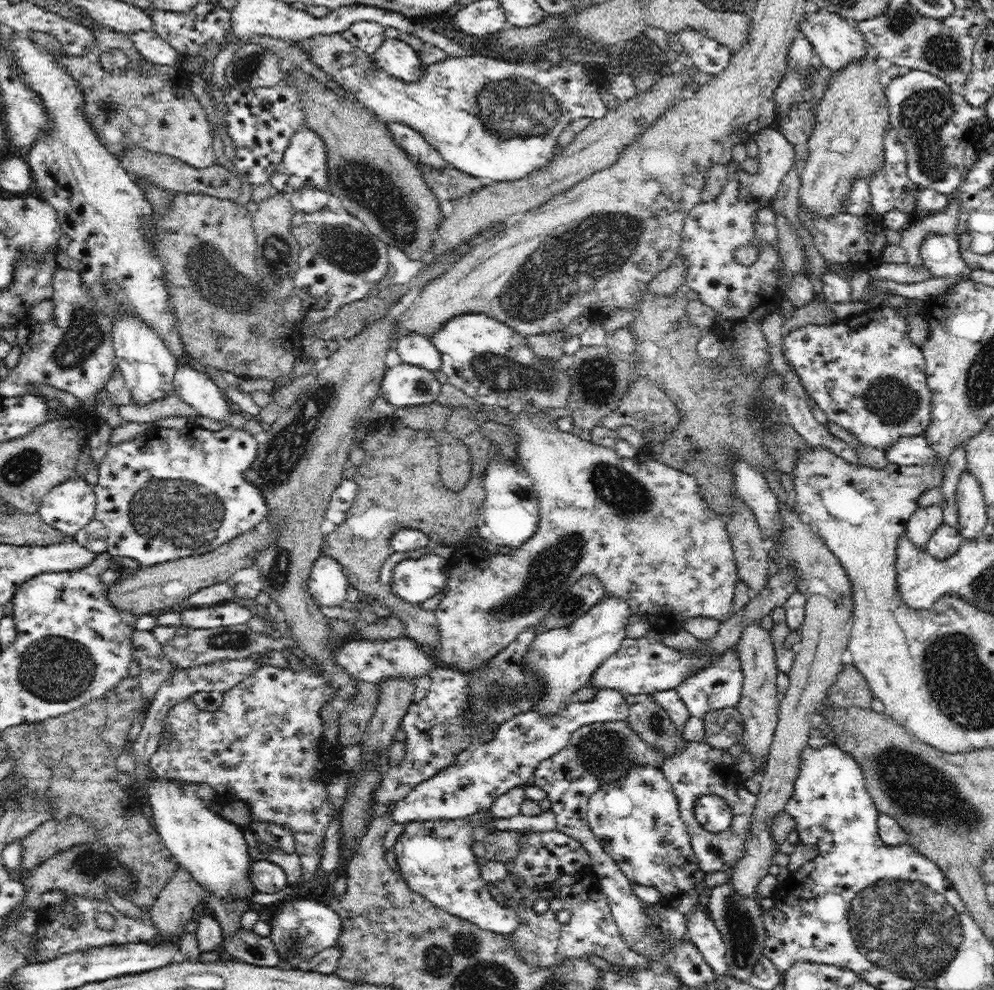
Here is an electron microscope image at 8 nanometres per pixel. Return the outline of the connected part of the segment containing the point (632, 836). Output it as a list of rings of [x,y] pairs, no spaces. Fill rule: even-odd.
[[[652,763],[636,765],[636,768],[626,773],[624,780],[614,780],[610,784],[600,786],[600,790],[589,799],[587,820],[592,833],[602,844],[604,852],[612,856],[630,881],[653,886],[659,890],[661,895],[658,903],[652,905],[655,916],[651,919],[652,925],[658,927],[656,933],[668,935],[674,943],[690,939],[687,935],[688,918],[694,910],[701,907],[693,879],[696,870],[700,869],[699,862],[693,852],[687,826],[681,820],[676,794],[660,768]]]

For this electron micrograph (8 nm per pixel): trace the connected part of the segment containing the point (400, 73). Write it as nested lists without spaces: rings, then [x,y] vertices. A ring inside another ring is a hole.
[[[386,38],[374,58],[378,67],[402,82],[416,82],[426,74],[426,65],[420,61],[418,53],[398,38]]]

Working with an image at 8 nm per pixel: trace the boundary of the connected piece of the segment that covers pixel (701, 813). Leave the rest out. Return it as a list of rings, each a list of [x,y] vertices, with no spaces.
[[[714,795],[702,796],[694,802],[696,821],[712,834],[728,831],[731,828],[732,810],[724,798]]]

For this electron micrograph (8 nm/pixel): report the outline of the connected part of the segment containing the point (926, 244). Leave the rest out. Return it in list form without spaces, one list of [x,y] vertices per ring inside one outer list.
[[[928,234],[920,244],[920,257],[934,278],[955,276],[968,280],[970,266],[960,257],[959,242],[954,234]]]

